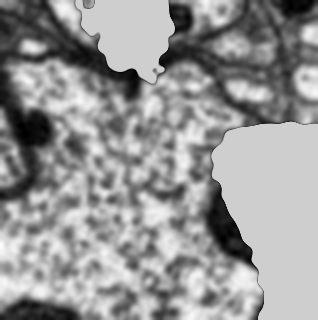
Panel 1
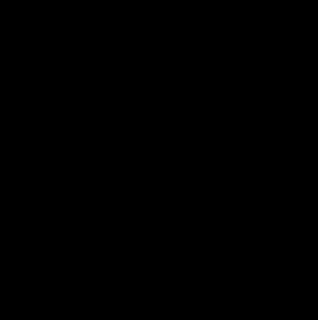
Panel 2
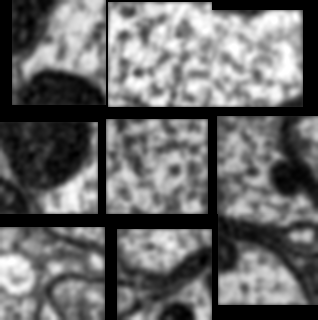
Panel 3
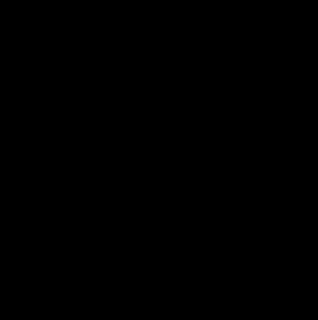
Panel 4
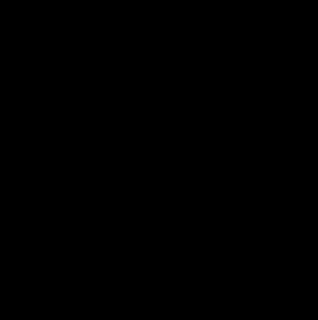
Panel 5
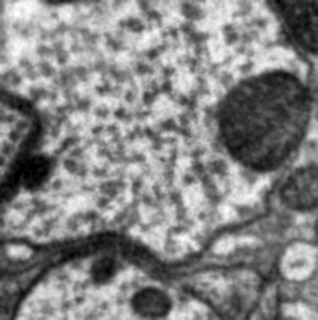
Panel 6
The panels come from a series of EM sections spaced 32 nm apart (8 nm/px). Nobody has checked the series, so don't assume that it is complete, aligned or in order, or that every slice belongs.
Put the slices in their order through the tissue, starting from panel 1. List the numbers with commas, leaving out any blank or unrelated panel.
1, 6, 3

